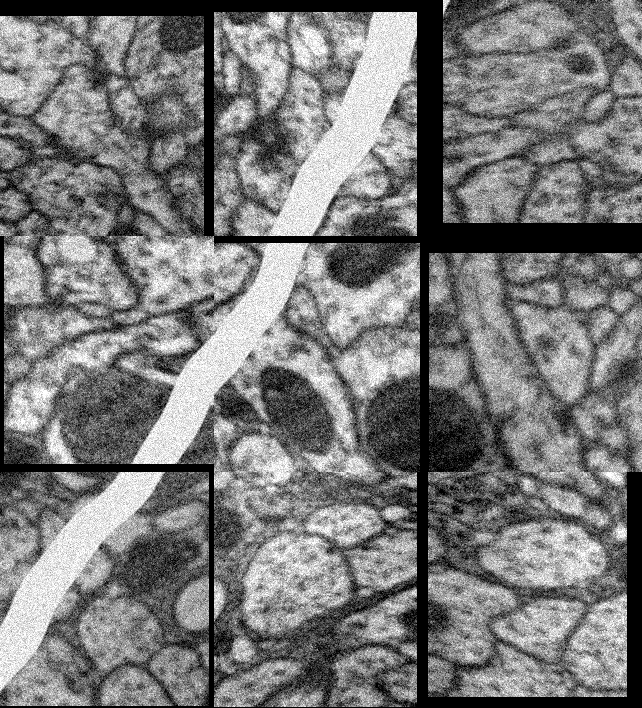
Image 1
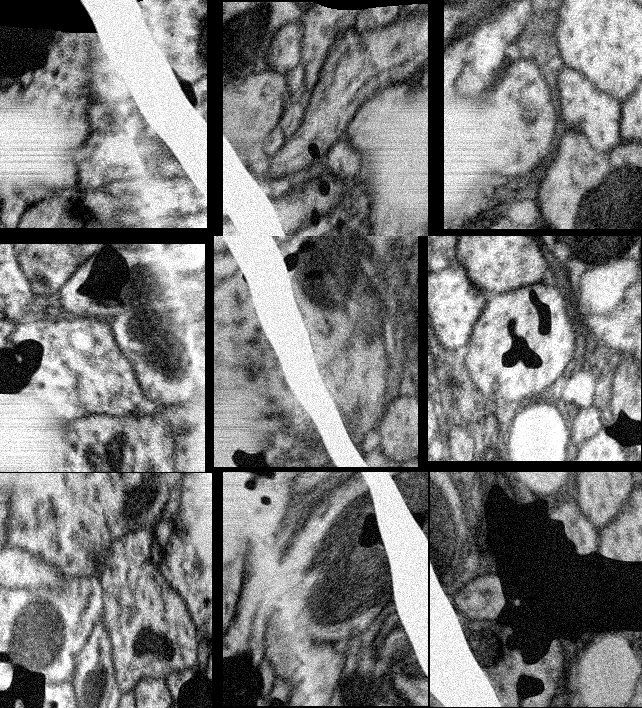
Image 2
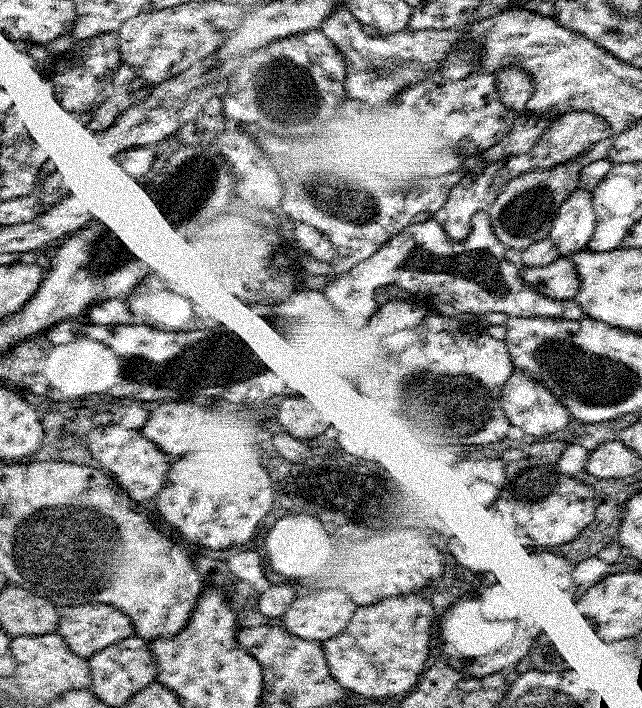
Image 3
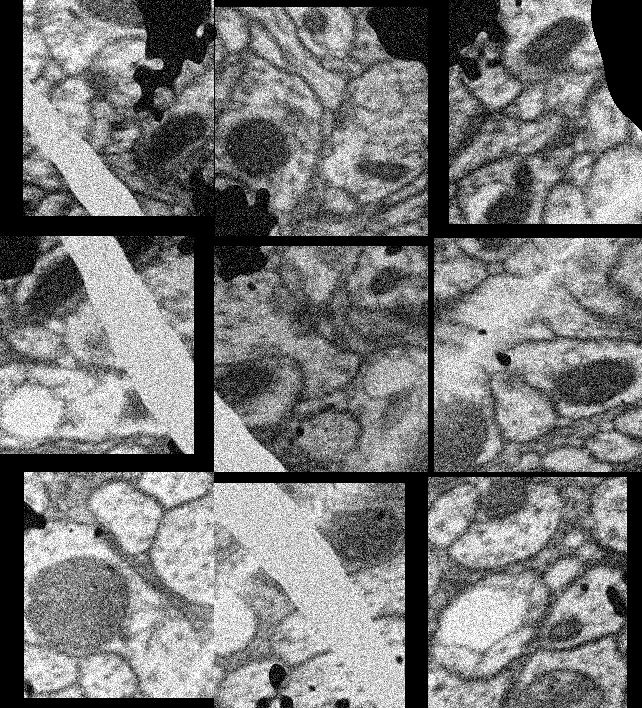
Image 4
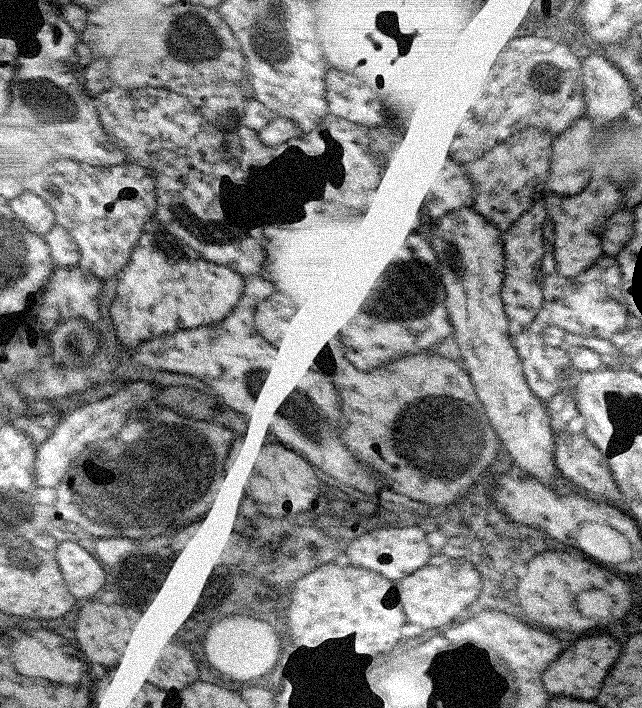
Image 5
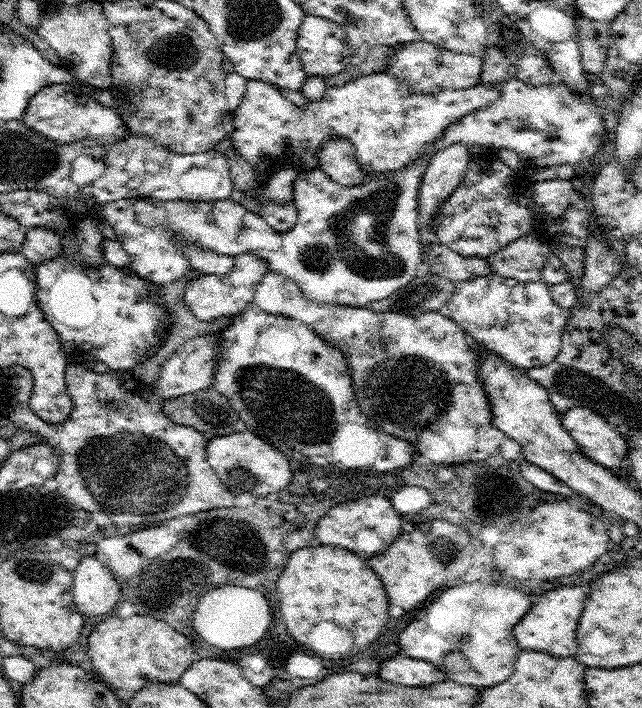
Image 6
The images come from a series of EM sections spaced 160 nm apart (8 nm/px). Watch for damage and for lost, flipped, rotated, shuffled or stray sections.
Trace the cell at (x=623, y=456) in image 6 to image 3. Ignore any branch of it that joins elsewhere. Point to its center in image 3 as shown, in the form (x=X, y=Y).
(x=0, y=291)

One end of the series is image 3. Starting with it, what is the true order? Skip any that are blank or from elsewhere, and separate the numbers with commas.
3, 4, 2, 5, 1, 6

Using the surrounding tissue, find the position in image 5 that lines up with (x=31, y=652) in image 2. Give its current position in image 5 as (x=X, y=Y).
(x=27, y=92)

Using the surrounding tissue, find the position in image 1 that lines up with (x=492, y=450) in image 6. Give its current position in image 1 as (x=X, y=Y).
(x=495, y=472)

